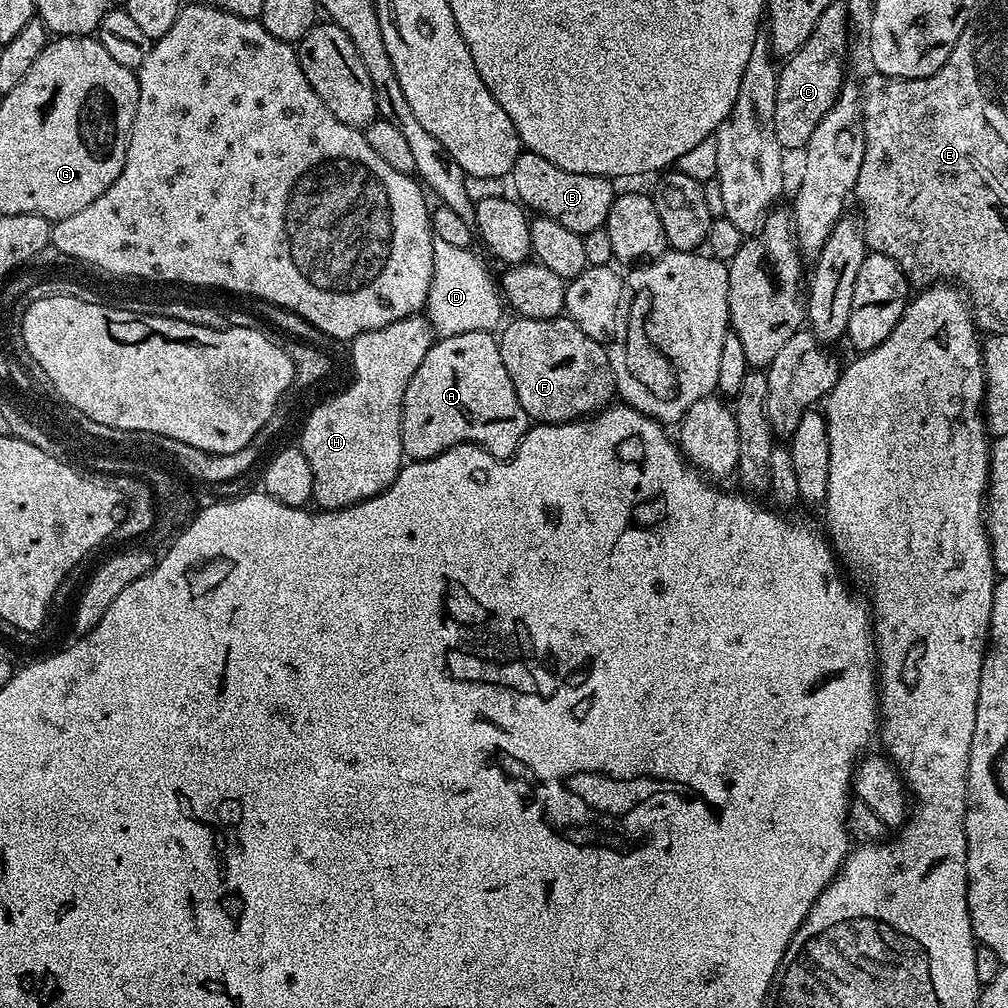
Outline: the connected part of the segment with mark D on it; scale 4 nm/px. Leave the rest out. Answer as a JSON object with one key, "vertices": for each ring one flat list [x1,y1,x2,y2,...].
{"vertices":[[438,238,433,239,432,245,434,274,424,308,433,333,444,339,458,334,495,331,503,321,504,304,495,281,488,276,475,251,449,246]]}

